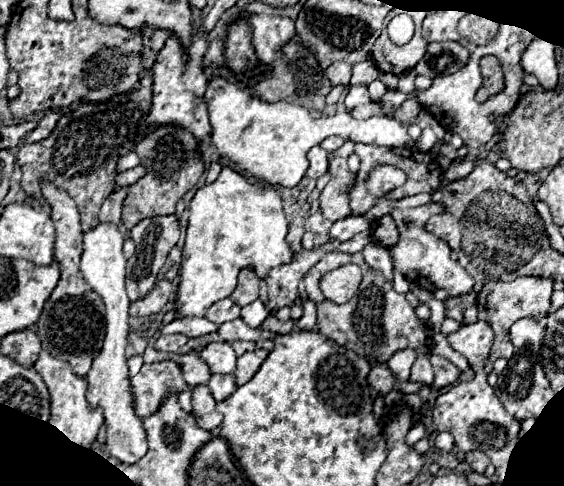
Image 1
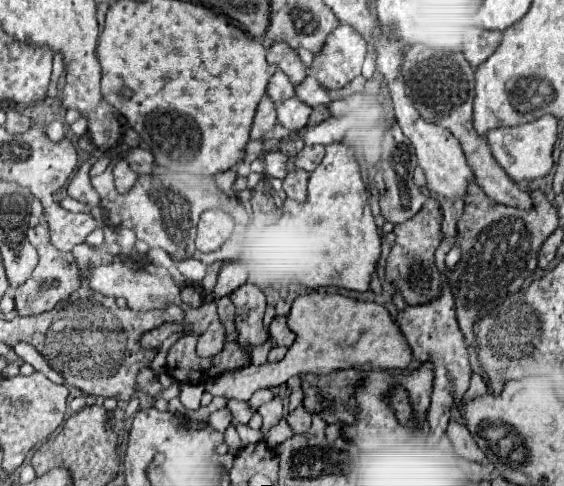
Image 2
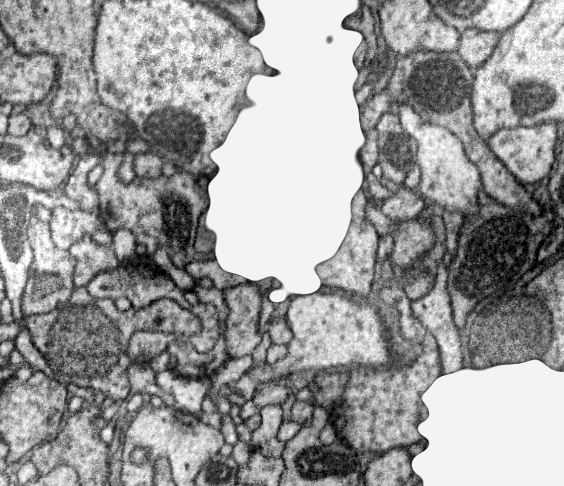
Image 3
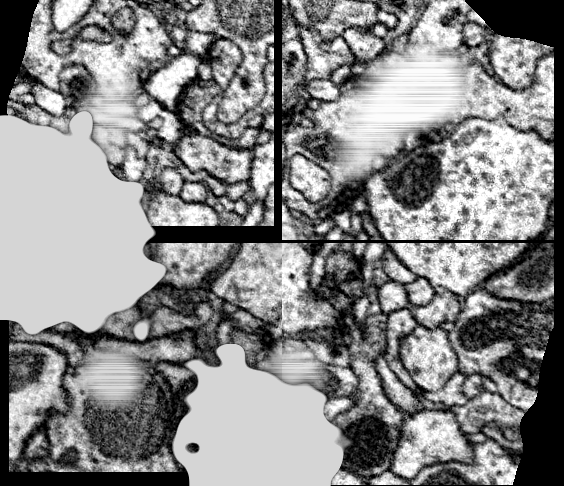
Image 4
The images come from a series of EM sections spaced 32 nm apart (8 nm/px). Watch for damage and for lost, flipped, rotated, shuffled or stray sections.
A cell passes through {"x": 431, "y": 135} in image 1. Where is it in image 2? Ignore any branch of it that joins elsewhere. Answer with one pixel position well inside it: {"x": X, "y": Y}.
{"x": 191, "y": 395}

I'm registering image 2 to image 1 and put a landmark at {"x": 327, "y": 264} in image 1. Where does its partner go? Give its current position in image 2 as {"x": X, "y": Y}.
{"x": 233, "y": 242}

